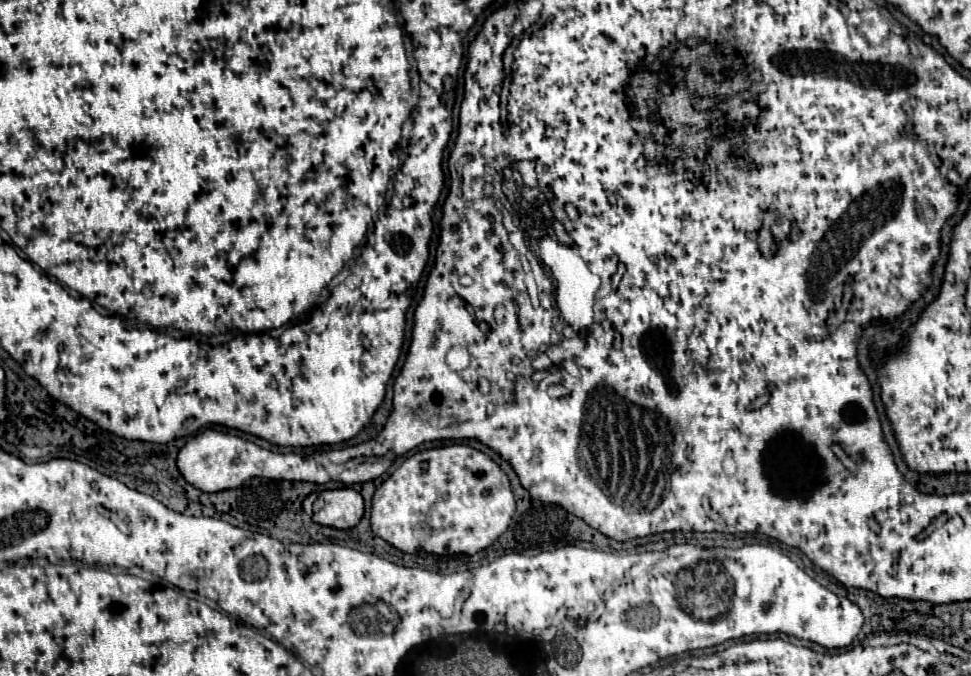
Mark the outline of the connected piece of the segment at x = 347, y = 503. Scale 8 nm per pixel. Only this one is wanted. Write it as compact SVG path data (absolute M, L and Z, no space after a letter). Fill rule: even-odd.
M351 487L311 493L303 501L307 515L321 525L335 529L351 529L363 517L363 497Z

